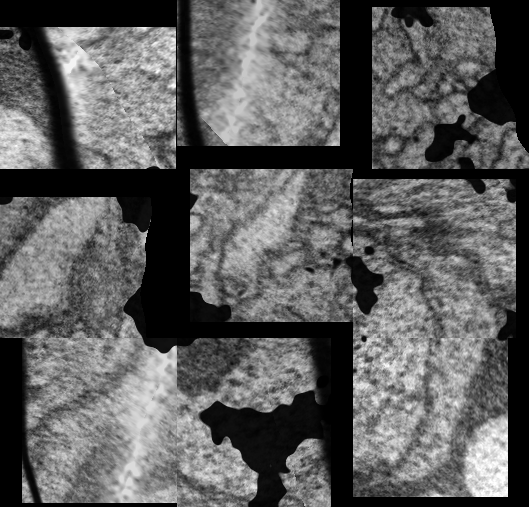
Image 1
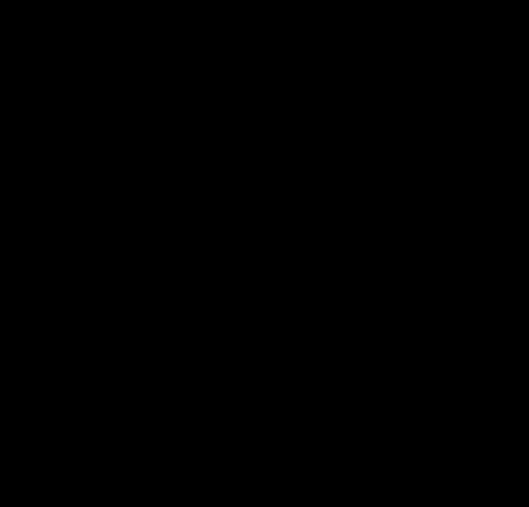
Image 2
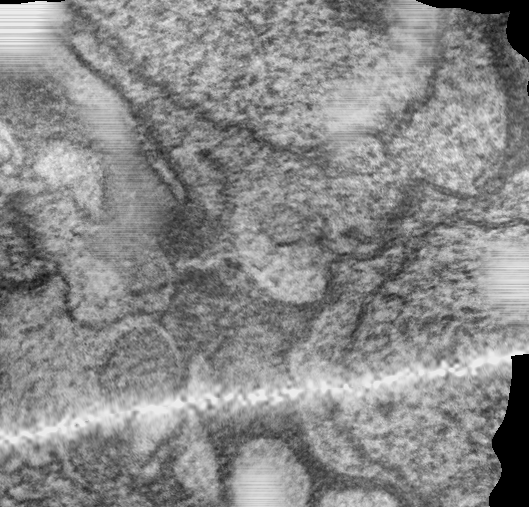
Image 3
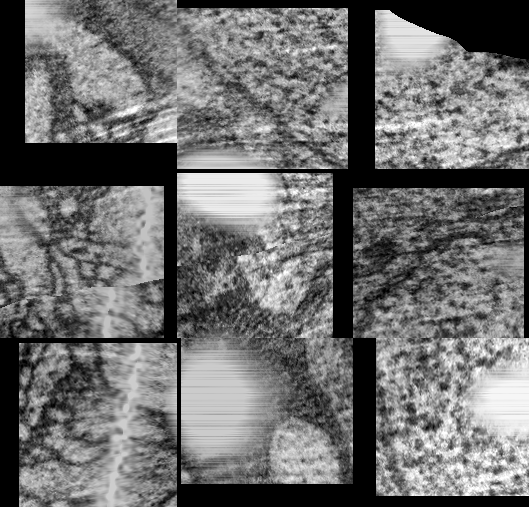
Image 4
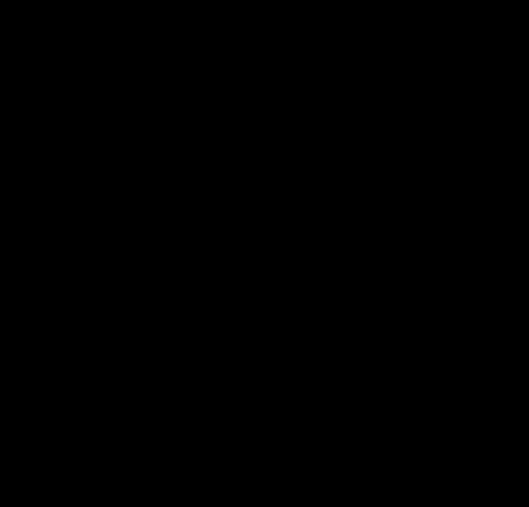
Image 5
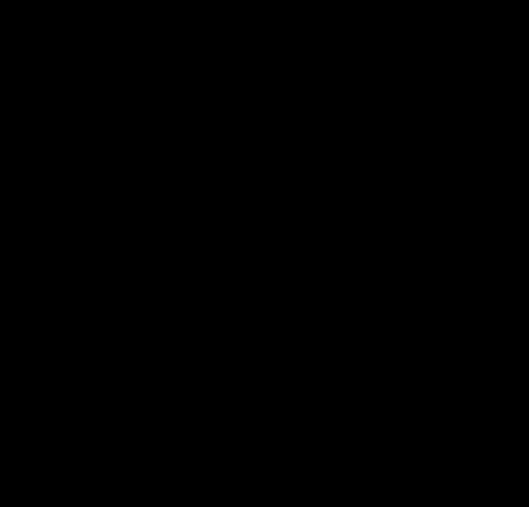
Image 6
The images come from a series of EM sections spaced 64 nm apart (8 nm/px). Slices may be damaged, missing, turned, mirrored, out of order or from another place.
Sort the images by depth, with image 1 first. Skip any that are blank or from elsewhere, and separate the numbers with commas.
1, 4, 3

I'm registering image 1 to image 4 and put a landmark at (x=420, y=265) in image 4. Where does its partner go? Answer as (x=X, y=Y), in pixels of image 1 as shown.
(x=381, y=255)

